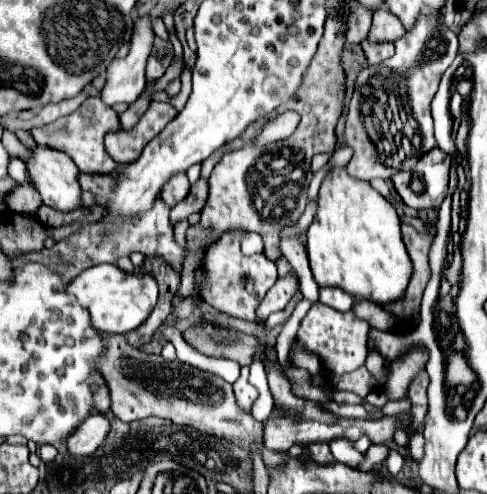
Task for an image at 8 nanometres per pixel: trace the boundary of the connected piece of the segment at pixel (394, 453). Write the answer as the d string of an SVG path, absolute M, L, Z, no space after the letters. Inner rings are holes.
M391 449L386 459L386 462L388 465L389 475L392 478L395 478L397 472L401 471L403 464L405 462L405 459L396 449Z

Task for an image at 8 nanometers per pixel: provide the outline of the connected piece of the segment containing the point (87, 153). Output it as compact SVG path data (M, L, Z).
M88 97L74 113L56 119L54 123L46 125L46 127L36 127L30 129L32 137L36 143L40 145L48 145L54 149L60 149L64 153L70 155L70 159L76 163L76 167L80 171L86 173L110 173L114 175L118 169L118 163L106 153L104 149L104 135L112 129L118 129L118 115L112 107L106 107L98 97Z

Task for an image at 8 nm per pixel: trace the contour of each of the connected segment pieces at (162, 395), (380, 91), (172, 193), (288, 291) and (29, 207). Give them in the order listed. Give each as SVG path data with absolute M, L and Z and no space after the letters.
M124 335L104 337L108 343L106 359L100 361L98 371L108 381L112 393L112 413L130 423L142 417L164 417L178 425L190 425L204 433L232 439L236 445L250 451L250 443L262 439L262 423L254 421L250 413L236 403L232 385L214 373L200 371L178 359L166 361L162 355L150 355L134 349Z
M420 15L412 29L406 31L404 37L400 37L396 43L396 53L388 61L382 61L380 65L370 65L360 71L354 87L354 95L350 101L350 113L346 119L346 131L344 131L344 143L354 149L354 155L348 163L348 173L352 173L358 179L390 179L394 175L394 169L410 169L424 153L436 147L434 139L434 121L430 115L430 103L432 97L438 91L440 75L450 67L458 53L458 37L452 33L444 21L442 15Z
M178 173L176 177L172 177L172 179L168 181L168 185L164 185L160 197L162 197L162 201L164 201L168 207L174 207L174 205L180 203L188 193L190 193L190 183L188 183L188 179L186 179L184 173Z
M288 275L284 279L278 279L276 285L266 293L266 297L262 299L262 303L256 309L256 325L264 327L270 313L282 311L286 307L286 303L292 299L292 295L296 293L296 289L298 289L296 277Z
M19 185L6 196L7 207L14 212L37 212L42 204L38 192L30 185Z

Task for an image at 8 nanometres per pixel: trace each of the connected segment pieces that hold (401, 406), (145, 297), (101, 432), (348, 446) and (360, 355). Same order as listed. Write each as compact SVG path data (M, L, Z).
M400 399L400 401L388 401L384 407L382 407L382 415L388 415L388 417L394 417L402 411L408 411L410 405L408 405L408 399Z
M104 263L104 265L94 265L84 269L70 285L68 291L72 295L80 295L88 303L88 311L92 317L92 325L104 333L128 333L138 329L148 315L152 313L156 301L158 301L158 285L154 275L142 273L138 269L124 271L116 265Z
M104 415L88 417L88 421L84 421L84 425L80 425L80 429L72 433L72 437L68 437L68 453L72 457L92 455L98 449L98 445L104 441L108 431L110 423Z
M336 439L336 443L330 443L330 449L334 459L338 463L346 463L348 467L356 467L364 459L364 455L354 447L354 441L350 439Z
M314 303L312 309L302 319L296 339L308 351L314 351L320 357L326 373L344 375L344 373L356 371L360 365L364 365L366 353L368 353L368 329L370 329L370 325L366 321L358 319L352 311L342 313L324 303Z

